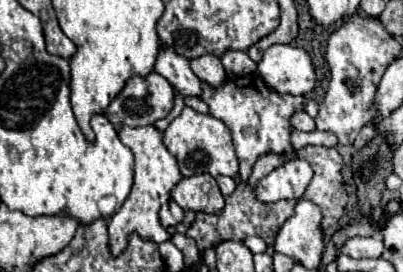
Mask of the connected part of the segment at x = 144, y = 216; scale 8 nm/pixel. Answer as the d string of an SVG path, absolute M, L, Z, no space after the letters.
M142 126L142 128L120 128L118 132L124 146L128 146L134 154L134 184L132 190L122 204L118 212L112 214L108 222L108 234L110 234L110 250L114 256L118 256L126 248L126 238L130 232L138 232L144 240L154 240L156 244L169 241L171 236L158 220L158 210L162 202L170 200L170 190L182 180L178 162L168 152L168 148L162 142L162 132L156 126Z

